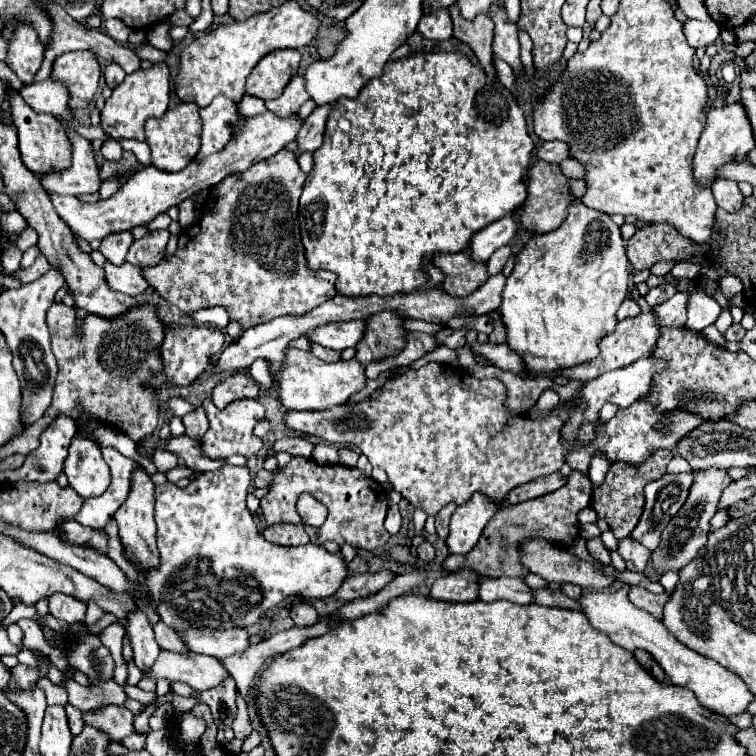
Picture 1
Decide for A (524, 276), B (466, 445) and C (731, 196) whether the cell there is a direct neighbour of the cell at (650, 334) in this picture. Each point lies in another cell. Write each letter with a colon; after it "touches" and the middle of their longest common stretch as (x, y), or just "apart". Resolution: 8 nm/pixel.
A: touches (597, 353)
B: touches (616, 368)
C: apart

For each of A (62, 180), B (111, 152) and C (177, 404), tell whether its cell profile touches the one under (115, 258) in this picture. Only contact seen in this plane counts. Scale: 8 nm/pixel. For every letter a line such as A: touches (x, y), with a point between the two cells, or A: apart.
A: apart
B: apart
C: apart

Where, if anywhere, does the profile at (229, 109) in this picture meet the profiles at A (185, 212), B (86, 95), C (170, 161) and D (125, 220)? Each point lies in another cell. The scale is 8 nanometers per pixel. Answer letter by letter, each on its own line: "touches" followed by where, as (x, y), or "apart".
A: apart
B: apart
C: touches (200, 132)
D: touches (220, 150)

